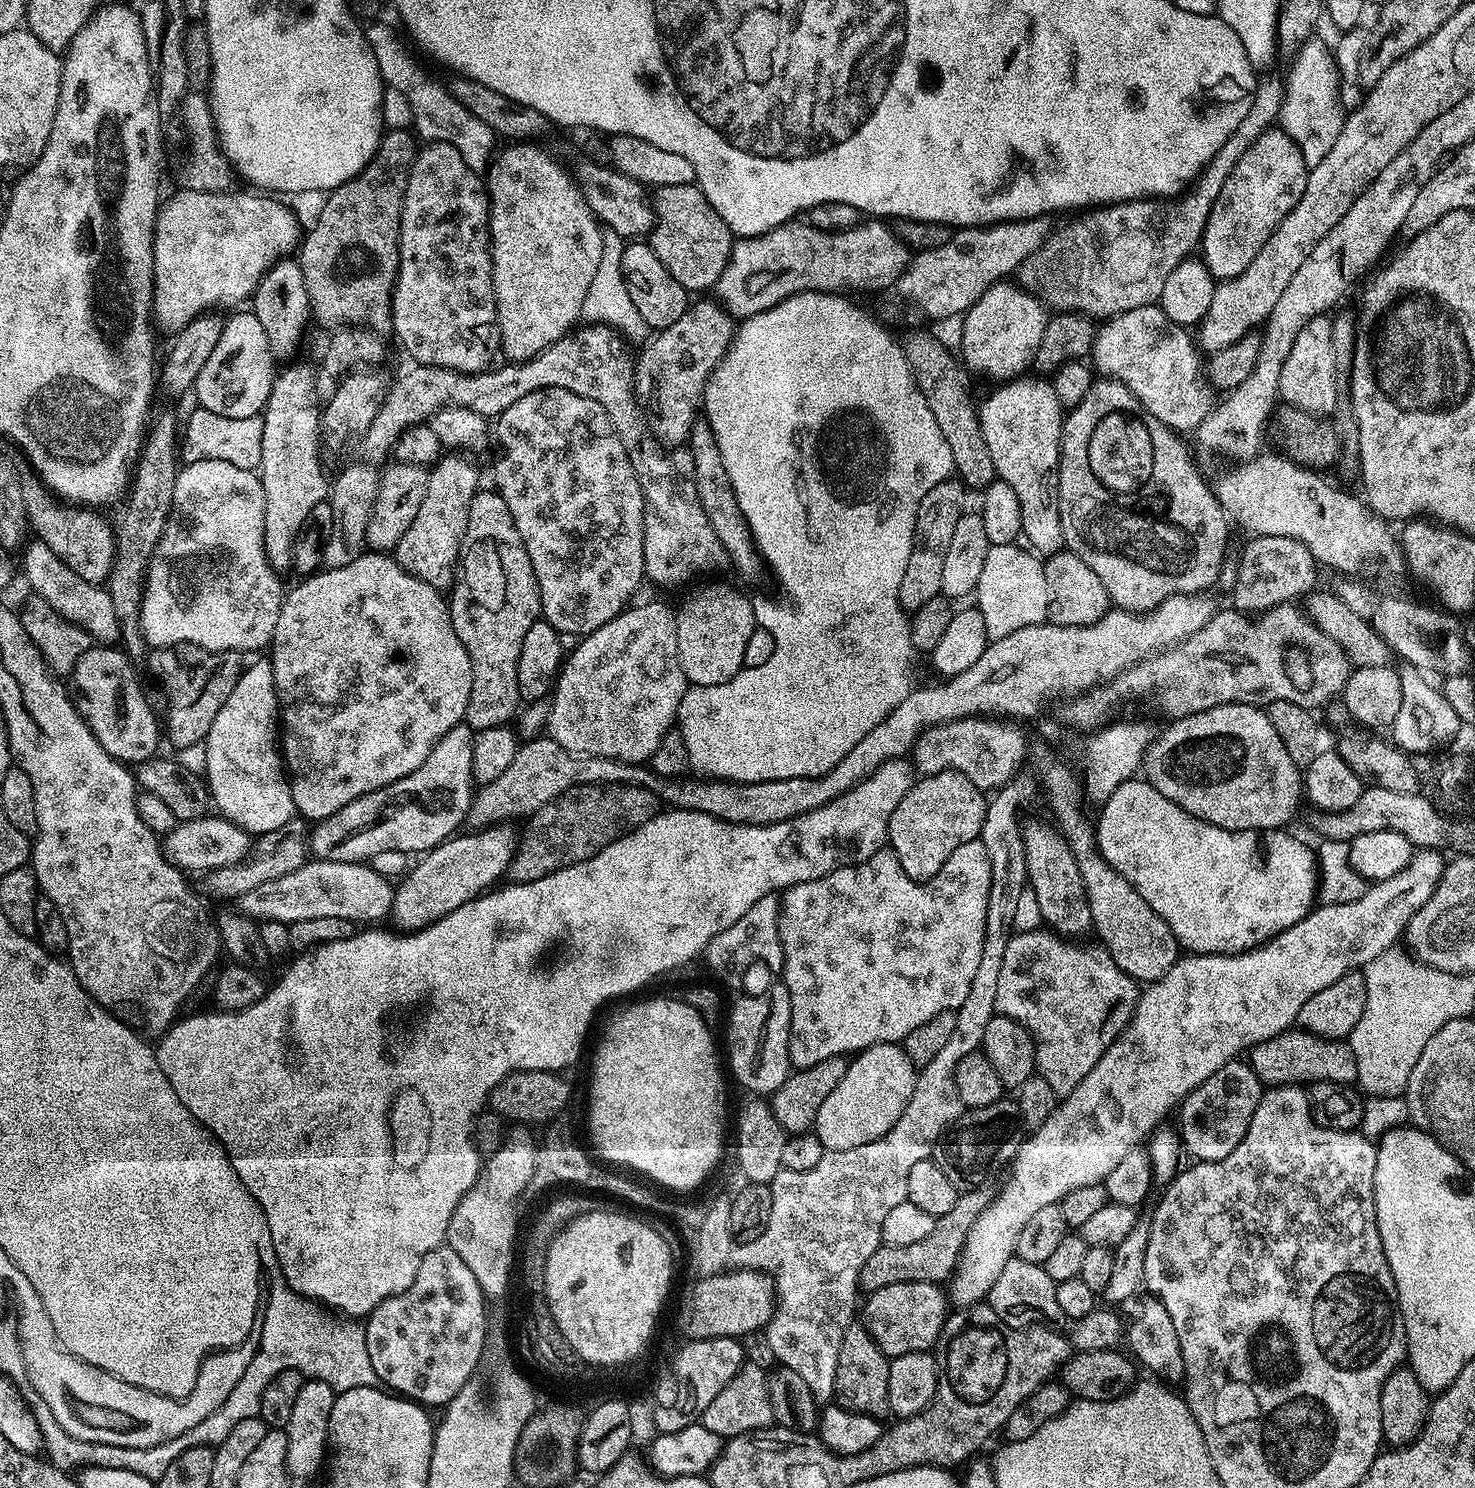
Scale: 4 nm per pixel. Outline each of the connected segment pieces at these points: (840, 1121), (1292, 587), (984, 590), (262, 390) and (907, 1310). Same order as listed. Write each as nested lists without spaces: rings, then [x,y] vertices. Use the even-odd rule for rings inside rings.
[[[878,1043],[857,1053],[849,1061],[842,1081],[834,1086],[815,1115],[812,1131],[825,1151],[850,1150],[885,1136],[910,1100],[917,1071],[899,1043]]]
[[[1257,536],[1244,548],[1236,568],[1236,585],[1232,588],[1231,607],[1245,614],[1268,612],[1279,604],[1290,604],[1307,597],[1317,587],[1318,565],[1314,554],[1294,538]]]
[[[1017,543],[991,544],[974,596],[978,598],[976,607],[983,616],[989,641],[1004,638],[1023,626],[1041,624],[1047,619],[1049,604],[1044,563]]]
[[[236,310],[231,313],[224,321],[218,342],[212,350],[210,356],[206,358],[206,366],[198,374],[194,385],[194,393],[198,399],[199,407],[214,414],[225,415],[226,418],[250,418],[260,416],[264,410],[264,403],[268,400],[268,395],[272,389],[272,378],[274,375],[274,357],[268,348],[268,335],[266,330],[262,330],[262,322],[252,315],[251,311]]]
[[[894,1282],[894,1286],[882,1286],[882,1290],[867,1293],[868,1301],[862,1304],[862,1323],[889,1358],[911,1352],[932,1352],[939,1345],[940,1331],[950,1315],[950,1300],[942,1289],[940,1284],[930,1282]]]

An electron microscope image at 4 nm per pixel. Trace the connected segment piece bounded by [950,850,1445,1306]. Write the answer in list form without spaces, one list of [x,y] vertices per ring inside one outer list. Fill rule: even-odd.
[[[1436,850],[1417,851],[1409,864],[1400,873],[1394,874],[1393,877],[1386,880],[1377,880],[1371,886],[1365,887],[1364,893],[1354,902],[1320,904],[1313,907],[1312,911],[1307,912],[1297,924],[1290,926],[1284,932],[1279,932],[1277,936],[1261,944],[1260,947],[1251,948],[1249,952],[1232,952],[1228,956],[1184,954],[1174,962],[1174,966],[1170,966],[1170,970],[1166,970],[1166,974],[1162,974],[1162,978],[1151,981],[1145,987],[1148,989],[1145,992],[1143,989],[1139,993],[1136,1009],[1132,1011],[1132,1019],[1120,1031],[1120,1036],[1117,1037],[1116,1041],[1108,1047],[1106,1054],[1102,1054],[1102,1058],[1098,1058],[1094,1070],[1090,1070],[1090,1074],[1086,1074],[1086,1078],[1082,1078],[1082,1082],[1078,1082],[1078,1086],[1071,1094],[1059,1101],[1058,1107],[1050,1114],[1050,1118],[1046,1118],[1046,1122],[1042,1122],[1042,1126],[1035,1129],[1020,1145],[1020,1149],[1017,1150],[1016,1156],[1010,1165],[1012,1177],[1001,1186],[1000,1193],[997,1191],[993,1195],[992,1201],[986,1206],[986,1210],[982,1210],[982,1214],[978,1214],[974,1226],[970,1226],[970,1234],[966,1234],[966,1242],[960,1260],[956,1264],[955,1272],[950,1277],[950,1285],[952,1284],[952,1292],[950,1288],[951,1303],[956,1306],[979,1305],[987,1297],[989,1290],[994,1286],[994,1282],[998,1282],[998,1274],[1002,1274],[1006,1262],[1010,1262],[1016,1256],[1018,1234],[1022,1234],[1026,1222],[1030,1222],[1030,1218],[1037,1210],[1042,1210],[1042,1206],[1059,1204],[1062,1198],[1066,1198],[1066,1194],[1070,1194],[1070,1190],[1076,1190],[1078,1186],[1090,1186],[1091,1184],[1103,1182],[1106,1174],[1110,1174],[1110,1170],[1114,1170],[1114,1166],[1123,1155],[1127,1154],[1131,1148],[1137,1147],[1138,1142],[1151,1136],[1156,1128],[1165,1121],[1163,1119],[1167,1116],[1168,1111],[1172,1107],[1173,1111],[1195,1088],[1202,1086],[1202,1082],[1206,1082],[1206,1078],[1210,1078],[1210,1074],[1214,1074],[1222,1066],[1226,1066],[1241,1054],[1247,1053],[1258,1042],[1266,1042],[1266,1038],[1274,1038],[1278,1034],[1289,1031],[1296,1024],[1298,1010],[1302,1010],[1304,1003],[1310,998],[1314,998],[1314,994],[1318,994],[1318,990],[1326,990],[1326,986],[1338,982],[1338,978],[1342,978],[1347,972],[1363,970],[1368,963],[1373,962],[1374,958],[1388,948],[1393,947],[1403,937],[1410,918],[1414,918],[1416,911],[1428,901],[1430,894],[1438,886],[1445,865],[1445,861],[1440,860],[1440,854]]]

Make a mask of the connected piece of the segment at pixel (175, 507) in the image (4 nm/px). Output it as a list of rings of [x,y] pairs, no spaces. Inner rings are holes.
[[[194,461],[185,463],[176,473],[174,500],[162,536],[148,563],[148,575],[144,578],[144,597],[140,606],[140,629],[145,645],[153,649],[169,648],[172,644],[193,644],[208,652],[239,652],[247,654],[255,648],[267,649],[272,642],[274,626],[278,626],[278,614],[282,599],[281,577],[270,566],[264,550],[264,495],[259,475],[250,469],[232,466],[222,461]]]

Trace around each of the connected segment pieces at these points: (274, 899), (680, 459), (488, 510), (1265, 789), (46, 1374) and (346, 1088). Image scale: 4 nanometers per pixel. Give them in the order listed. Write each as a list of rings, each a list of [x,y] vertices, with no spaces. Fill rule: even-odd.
[[[312,858],[301,868],[294,870],[294,874],[282,874],[282,878],[274,878],[274,882],[262,882],[262,886],[257,886],[255,890],[246,890],[246,894],[238,897],[238,908],[245,916],[250,916],[257,922],[273,920],[287,925],[306,922],[306,918],[346,918],[353,922],[380,922],[383,916],[385,919],[392,911],[393,891],[393,881],[378,874],[378,870],[374,870],[371,863],[330,862]]]
[[[585,323],[585,324],[584,324],[584,325],[583,325],[583,326],[576,326],[576,327],[573,327],[573,329],[572,329],[572,331],[571,331],[571,332],[567,332],[567,333],[565,333],[565,335],[564,335],[564,336],[562,336],[562,337],[560,337],[560,338],[558,338],[558,340],[557,340],[557,341],[556,341],[556,342],[554,342],[554,343],[553,343],[553,344],[550,344],[550,345],[548,345],[548,346],[546,346],[546,347],[545,347],[545,348],[544,348],[544,349],[543,349],[543,350],[541,350],[541,352],[538,352],[538,353],[536,353],[536,354],[534,354],[534,355],[533,355],[533,356],[532,356],[532,357],[530,357],[530,359],[528,359],[528,360],[522,360],[522,361],[519,361],[519,362],[504,362],[504,365],[502,365],[502,366],[501,366],[501,368],[496,368],[496,367],[493,367],[493,368],[492,368],[492,369],[491,369],[491,370],[485,370],[485,371],[482,371],[482,372],[459,372],[459,371],[458,371],[458,370],[446,370],[446,369],[445,369],[445,368],[439,368],[439,367],[438,367],[438,366],[430,366],[430,365],[429,365],[429,364],[417,364],[417,363],[413,363],[413,364],[412,364],[412,365],[411,365],[411,367],[412,367],[412,368],[408,368],[408,369],[406,369],[406,370],[405,370],[405,372],[404,372],[404,373],[402,373],[402,374],[401,374],[401,376],[400,376],[400,377],[398,377],[398,378],[397,378],[397,380],[396,380],[396,381],[394,381],[394,382],[393,382],[393,384],[392,384],[392,381],[391,381],[391,384],[390,384],[390,387],[389,387],[389,388],[388,388],[388,389],[387,389],[387,391],[385,391],[385,393],[384,393],[384,399],[383,399],[383,400],[381,400],[381,402],[380,402],[380,406],[379,406],[379,408],[377,408],[377,410],[376,410],[376,413],[375,413],[375,414],[374,414],[374,418],[373,418],[373,419],[372,419],[372,421],[371,421],[371,422],[370,422],[370,424],[369,424],[369,426],[368,426],[368,428],[367,428],[367,429],[365,429],[365,431],[364,431],[364,432],[363,432],[363,433],[362,433],[362,441],[363,441],[363,440],[364,440],[364,452],[365,452],[365,454],[366,454],[366,455],[368,455],[368,456],[369,456],[369,457],[368,457],[368,456],[365,456],[365,457],[367,457],[367,459],[368,459],[368,460],[369,460],[369,461],[372,461],[372,462],[377,462],[377,461],[376,461],[376,460],[380,460],[380,459],[382,459],[382,458],[383,458],[383,456],[384,456],[384,455],[386,455],[386,454],[387,454],[387,452],[388,452],[388,455],[389,455],[389,453],[391,453],[391,452],[392,452],[392,451],[393,451],[393,448],[394,448],[394,445],[395,445],[395,442],[396,442],[396,440],[397,440],[397,439],[398,439],[398,437],[400,437],[400,436],[401,436],[401,434],[403,434],[403,433],[404,433],[404,432],[405,432],[405,431],[406,431],[406,430],[407,430],[407,428],[410,428],[410,427],[412,427],[412,425],[413,425],[413,424],[423,424],[423,423],[425,423],[425,421],[427,421],[427,419],[428,419],[428,417],[430,417],[430,416],[433,416],[433,414],[434,414],[434,413],[435,413],[435,412],[437,412],[437,411],[438,411],[438,409],[440,409],[440,408],[465,408],[465,409],[466,409],[466,410],[474,410],[474,411],[475,411],[475,412],[477,412],[477,413],[478,413],[478,415],[480,415],[480,416],[483,416],[483,417],[485,417],[485,418],[495,418],[495,417],[497,417],[497,416],[499,416],[499,415],[500,415],[500,413],[501,413],[501,412],[504,412],[504,411],[505,411],[505,410],[507,410],[507,409],[508,409],[508,408],[509,408],[509,407],[510,407],[510,406],[512,406],[512,405],[513,405],[513,404],[514,404],[514,402],[518,402],[518,398],[526,398],[526,394],[532,394],[532,393],[534,393],[534,392],[537,392],[537,391],[538,391],[538,390],[540,390],[540,389],[542,389],[542,388],[561,388],[561,389],[562,389],[562,390],[570,390],[570,394],[578,394],[578,395],[579,395],[579,396],[581,396],[581,397],[582,397],[582,398],[590,398],[590,402],[598,402],[598,406],[602,406],[602,410],[606,410],[606,418],[607,418],[607,419],[608,419],[608,420],[609,420],[609,421],[610,421],[610,422],[611,422],[611,423],[612,423],[612,428],[613,428],[613,430],[614,430],[614,431],[616,431],[616,437],[618,437],[618,439],[619,439],[619,440],[620,440],[620,441],[621,441],[621,442],[622,442],[622,446],[623,446],[623,447],[624,447],[624,449],[625,449],[625,450],[626,450],[626,454],[627,454],[627,455],[628,455],[628,457],[629,457],[629,458],[630,458],[630,466],[634,466],[634,474],[635,474],[635,475],[636,475],[636,477],[637,477],[637,478],[638,478],[638,486],[640,486],[640,487],[641,487],[641,488],[642,488],[642,498],[643,498],[643,499],[644,499],[644,575],[645,575],[645,577],[647,577],[647,579],[648,579],[648,580],[649,580],[649,581],[650,581],[650,580],[651,580],[651,579],[652,579],[652,580],[653,580],[653,582],[654,582],[654,583],[656,583],[656,584],[657,584],[657,586],[658,586],[658,587],[660,587],[660,588],[680,588],[680,587],[682,587],[682,586],[683,586],[683,584],[688,584],[688,583],[689,583],[689,584],[688,584],[688,585],[691,585],[691,584],[692,584],[692,583],[693,583],[693,582],[696,582],[696,581],[699,581],[699,580],[700,580],[700,579],[701,579],[701,578],[704,578],[704,577],[700,577],[700,578],[699,578],[699,576],[704,576],[704,575],[706,575],[706,574],[707,574],[707,572],[720,572],[720,571],[722,571],[722,570],[723,570],[723,568],[724,568],[724,567],[725,567],[725,568],[726,568],[726,569],[727,569],[727,568],[728,568],[728,567],[729,567],[729,564],[730,564],[730,561],[729,561],[729,559],[728,559],[728,555],[727,555],[727,554],[726,554],[726,550],[725,550],[725,549],[724,549],[724,547],[723,547],[723,546],[722,546],[722,542],[720,542],[720,541],[719,541],[719,540],[718,540],[718,534],[714,534],[714,526],[710,526],[710,518],[706,518],[706,510],[702,510],[702,502],[701,502],[701,501],[700,501],[700,499],[699,499],[699,498],[698,498],[698,490],[697,490],[697,489],[696,489],[696,471],[695,471],[695,470],[694,470],[694,458],[693,458],[693,457],[692,457],[692,454],[691,454],[691,451],[689,451],[689,449],[688,449],[688,448],[687,448],[687,447],[684,447],[684,446],[681,446],[681,447],[678,447],[678,448],[673,448],[673,449],[671,449],[671,450],[669,450],[669,449],[667,449],[667,448],[665,448],[665,447],[663,447],[663,446],[662,446],[662,445],[661,445],[661,443],[660,443],[660,441],[659,441],[659,440],[657,440],[657,439],[656,439],[656,437],[655,437],[655,436],[653,436],[653,435],[652,435],[652,433],[651,433],[651,432],[649,432],[649,431],[648,431],[648,425],[647,425],[647,423],[646,423],[646,417],[645,417],[645,415],[644,415],[644,413],[643,413],[643,411],[642,411],[642,409],[641,409],[641,407],[640,407],[640,403],[638,403],[638,401],[637,401],[637,400],[636,400],[636,395],[635,395],[635,394],[634,394],[634,390],[633,390],[633,389],[632,389],[632,370],[633,370],[633,367],[634,367],[634,356],[633,356],[633,353],[631,353],[631,354],[630,354],[630,353],[628,353],[628,348],[627,348],[627,346],[628,346],[628,347],[629,347],[629,345],[628,345],[628,344],[627,344],[627,343],[626,343],[626,340],[625,340],[625,337],[623,337],[623,336],[621,336],[621,335],[620,335],[620,333],[619,333],[619,332],[617,332],[617,331],[616,331],[616,329],[615,329],[615,328],[607,328],[607,326],[605,326],[605,325],[604,325],[604,324],[590,324],[590,323]]]
[[[477,490],[468,503],[466,530],[460,537],[460,559],[450,589],[450,611],[454,634],[466,646],[472,663],[470,702],[464,720],[473,730],[507,725],[522,704],[516,665],[522,638],[526,638],[526,630],[534,626],[541,610],[530,554],[526,554],[506,502],[495,490]]]
[[[1223,704],[1181,716],[1169,724],[1172,725],[1165,732],[1161,731],[1144,752],[1142,776],[1158,794],[1170,798],[1170,802],[1194,814],[1194,818],[1231,832],[1270,832],[1288,826],[1284,824],[1291,822],[1300,800],[1302,804],[1302,772],[1290,762],[1290,754],[1286,754],[1286,746],[1282,746],[1278,730],[1270,726],[1270,718],[1263,707]]]
[[[49,1313],[44,1318],[36,1318],[28,1330],[24,1330],[24,1322],[16,1322],[16,1332],[20,1336],[28,1377],[34,1382],[38,1394],[42,1394],[46,1406],[50,1406],[54,1418],[58,1418],[58,1426],[79,1440],[119,1448],[153,1448],[170,1438],[186,1434],[186,1430],[194,1430],[198,1422],[214,1414],[214,1410],[226,1402],[238,1378],[246,1374],[250,1358],[254,1358],[258,1351],[257,1341],[249,1338],[237,1348],[213,1352],[204,1360],[194,1390],[190,1390],[188,1396],[177,1398],[154,1394],[130,1382],[122,1382],[122,1378],[114,1373],[82,1362],[82,1358],[67,1352],[54,1339]]]
[[[901,758],[898,760],[888,760],[882,766],[878,766],[878,770],[874,770],[874,774],[870,774],[865,780],[858,782],[850,790],[846,790],[846,794],[834,798],[834,802],[830,802],[824,806],[818,806],[816,810],[810,810],[801,816],[795,816],[789,820],[774,822],[773,824],[735,824],[734,822],[726,822],[722,818],[714,818],[710,814],[693,812],[691,808],[672,808],[671,810],[657,811],[656,815],[651,816],[645,824],[638,826],[633,832],[627,832],[622,838],[610,842],[610,846],[606,846],[598,854],[586,858],[586,862],[578,862],[574,866],[566,866],[560,870],[554,870],[550,874],[546,874],[537,880],[508,882],[508,885],[506,885],[505,888],[500,888],[501,886],[493,887],[491,890],[477,896],[476,899],[467,900],[462,906],[458,906],[458,910],[446,914],[441,920],[438,920],[433,924],[427,924],[424,928],[418,928],[415,932],[406,932],[403,930],[383,932],[383,930],[380,929],[380,926],[368,926],[365,927],[368,928],[365,932],[360,932],[360,930],[353,931],[350,938],[342,938],[338,942],[330,942],[329,944],[317,944],[315,948],[297,955],[300,957],[298,957],[297,960],[281,974],[280,981],[278,981],[273,988],[271,985],[271,987],[265,991],[263,998],[258,1002],[254,1002],[254,1006],[246,1006],[237,1012],[211,1010],[212,1012],[200,1012],[197,1016],[188,1016],[185,1020],[183,1020],[183,1018],[177,1019],[172,1027],[169,1028],[163,1036],[159,1037],[158,1043],[154,1048],[156,1061],[162,1070],[162,1074],[166,1074],[166,1078],[170,1082],[174,1094],[178,1094],[182,1106],[186,1106],[186,1110],[190,1110],[192,1117],[195,1118],[203,1128],[207,1128],[213,1136],[219,1138],[220,1144],[224,1147],[224,1153],[230,1158],[230,1162],[234,1166],[234,1170],[238,1174],[242,1186],[246,1186],[248,1196],[251,1197],[251,1199],[256,1200],[260,1209],[264,1211],[266,1226],[270,1226],[270,1238],[272,1239],[271,1255],[278,1258],[280,1269],[282,1270],[282,1274],[286,1278],[288,1285],[290,1285],[299,1296],[303,1296],[305,1300],[319,1302],[325,1309],[331,1310],[341,1317],[366,1318],[386,1298],[390,1298],[394,1294],[402,1294],[402,1290],[409,1288],[418,1274],[418,1266],[422,1266],[422,1258],[426,1258],[426,1254],[430,1254],[433,1250],[441,1247],[441,1245],[445,1243],[448,1227],[450,1226],[450,1218],[454,1214],[458,1202],[462,1202],[462,1198],[472,1189],[474,1182],[480,1177],[482,1155],[476,1148],[476,1144],[473,1140],[473,1128],[476,1124],[476,1118],[481,1112],[485,1111],[486,1105],[489,1103],[492,1095],[492,1091],[495,1090],[501,1082],[511,1074],[511,1072],[538,1070],[539,1072],[563,1073],[565,1071],[563,1068],[570,1067],[571,1064],[579,1058],[580,1047],[583,1046],[584,1039],[588,1036],[588,1027],[591,1026],[592,1019],[596,1016],[596,1011],[598,1011],[607,1000],[616,1000],[619,996],[628,996],[631,992],[638,991],[643,984],[650,983],[655,976],[660,976],[663,972],[672,972],[675,968],[680,968],[683,964],[690,963],[695,956],[699,957],[704,949],[708,947],[711,940],[722,930],[726,930],[726,926],[734,926],[734,922],[738,922],[738,918],[742,918],[742,914],[746,914],[746,910],[750,910],[750,906],[754,906],[754,902],[758,902],[758,898],[771,896],[779,893],[785,888],[792,888],[795,884],[810,882],[814,878],[822,878],[826,874],[830,874],[842,866],[857,864],[866,858],[870,858],[875,852],[881,851],[881,849],[885,847],[888,839],[890,814],[894,814],[898,802],[902,802],[902,798],[906,798],[906,794],[912,789],[912,786],[916,783],[917,779],[918,773],[911,759]],[[224,1048],[232,1048],[232,1088],[234,1091],[240,1092],[240,1109],[238,1109],[236,1113],[228,1112],[225,1116]]]

